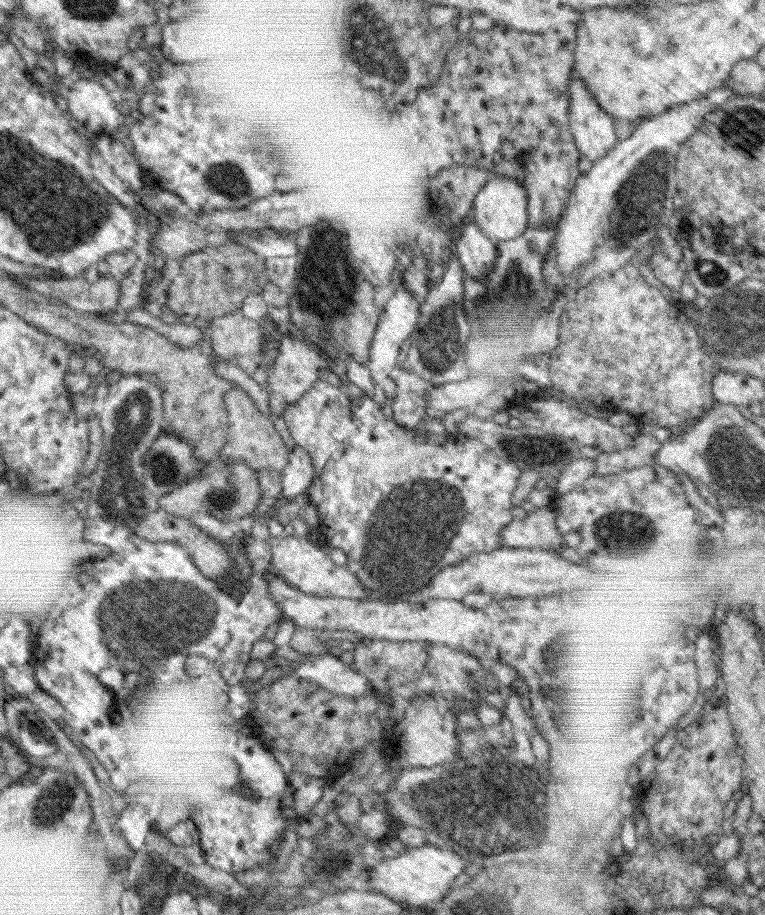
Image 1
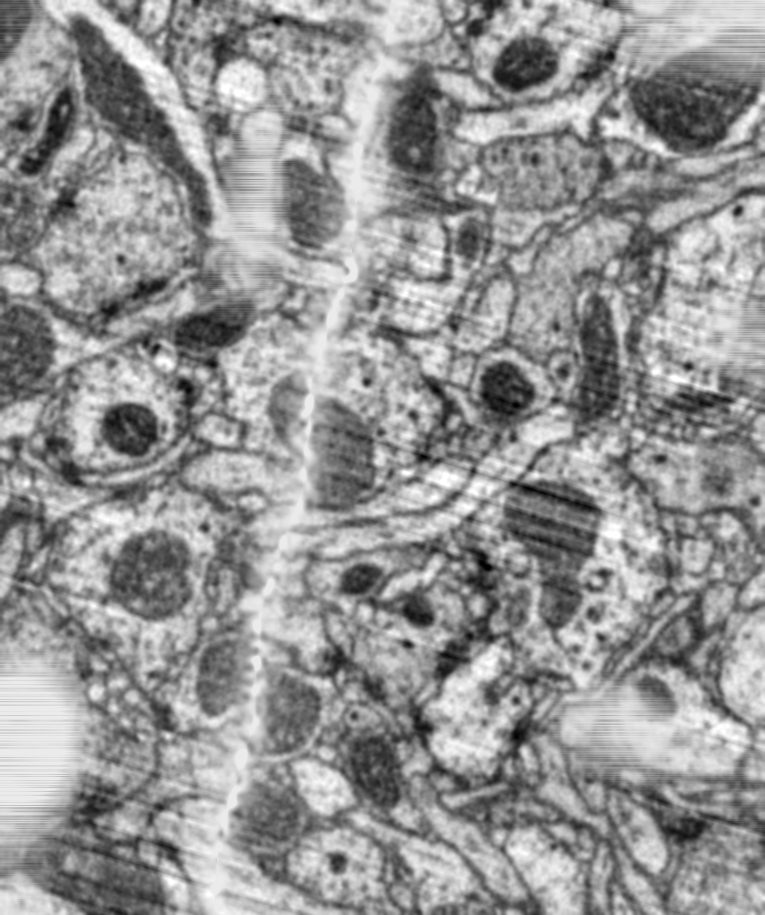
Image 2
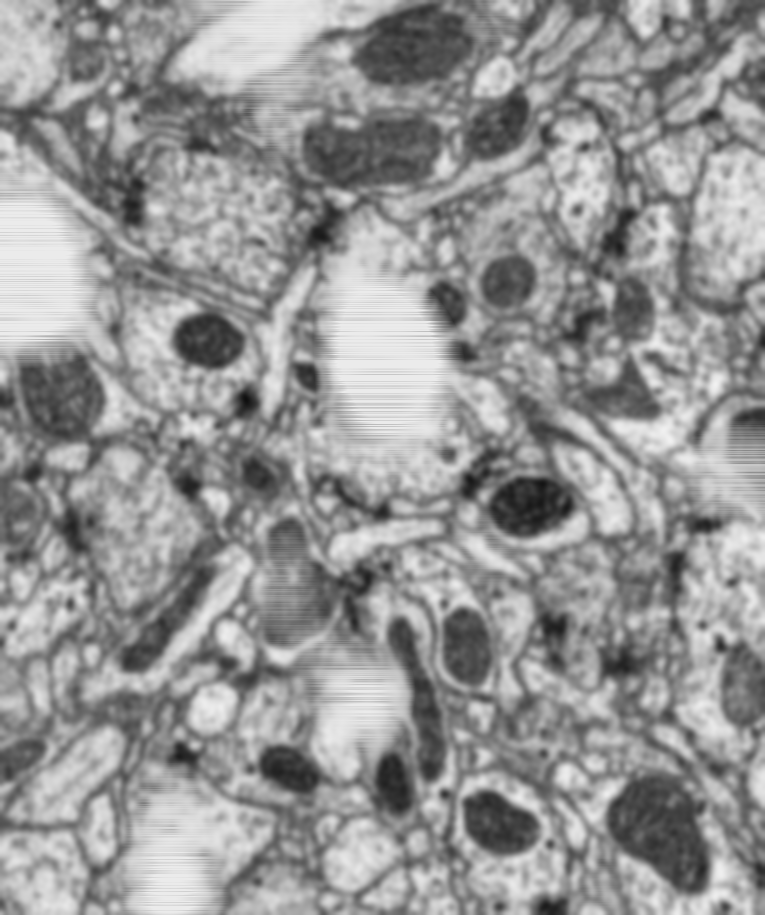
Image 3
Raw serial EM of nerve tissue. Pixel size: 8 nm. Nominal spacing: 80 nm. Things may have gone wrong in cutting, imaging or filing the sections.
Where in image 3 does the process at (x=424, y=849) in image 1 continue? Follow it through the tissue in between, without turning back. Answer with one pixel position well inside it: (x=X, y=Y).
(x=499, y=76)

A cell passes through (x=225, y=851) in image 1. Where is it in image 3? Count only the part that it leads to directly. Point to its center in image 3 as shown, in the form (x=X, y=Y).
(x=580, y=164)

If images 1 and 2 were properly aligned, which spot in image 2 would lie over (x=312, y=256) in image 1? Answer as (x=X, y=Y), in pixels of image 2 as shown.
(x=427, y=140)

